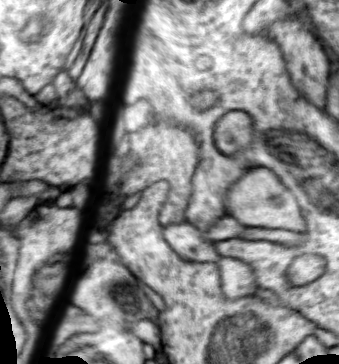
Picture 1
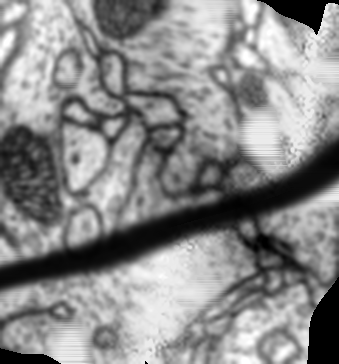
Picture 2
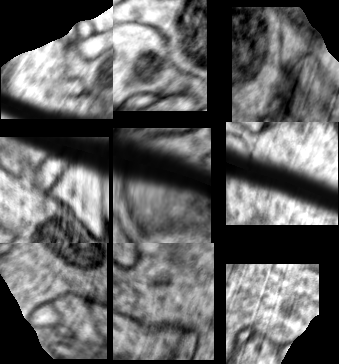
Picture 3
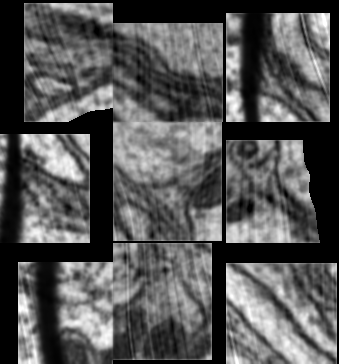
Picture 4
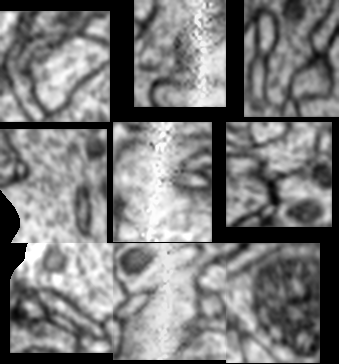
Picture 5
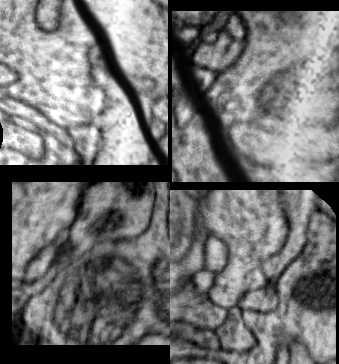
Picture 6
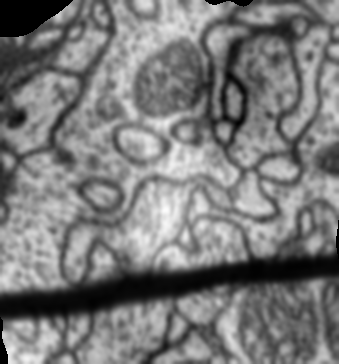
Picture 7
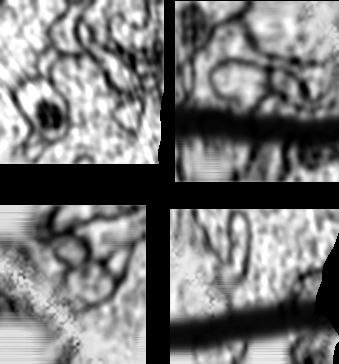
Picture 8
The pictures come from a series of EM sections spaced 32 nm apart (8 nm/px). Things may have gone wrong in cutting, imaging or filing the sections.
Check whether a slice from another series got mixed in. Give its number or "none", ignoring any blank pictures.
4

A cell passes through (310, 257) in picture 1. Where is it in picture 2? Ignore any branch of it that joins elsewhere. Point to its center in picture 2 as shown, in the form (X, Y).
(69, 69)

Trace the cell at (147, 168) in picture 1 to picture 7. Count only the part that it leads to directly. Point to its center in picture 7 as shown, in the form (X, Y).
(155, 216)

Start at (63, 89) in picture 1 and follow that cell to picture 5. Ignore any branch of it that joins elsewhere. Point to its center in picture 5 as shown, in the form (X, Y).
(91, 346)

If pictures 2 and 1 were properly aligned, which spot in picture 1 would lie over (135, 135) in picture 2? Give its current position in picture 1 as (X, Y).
(199, 217)

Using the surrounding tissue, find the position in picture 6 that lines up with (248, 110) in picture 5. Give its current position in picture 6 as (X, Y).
(187, 306)

